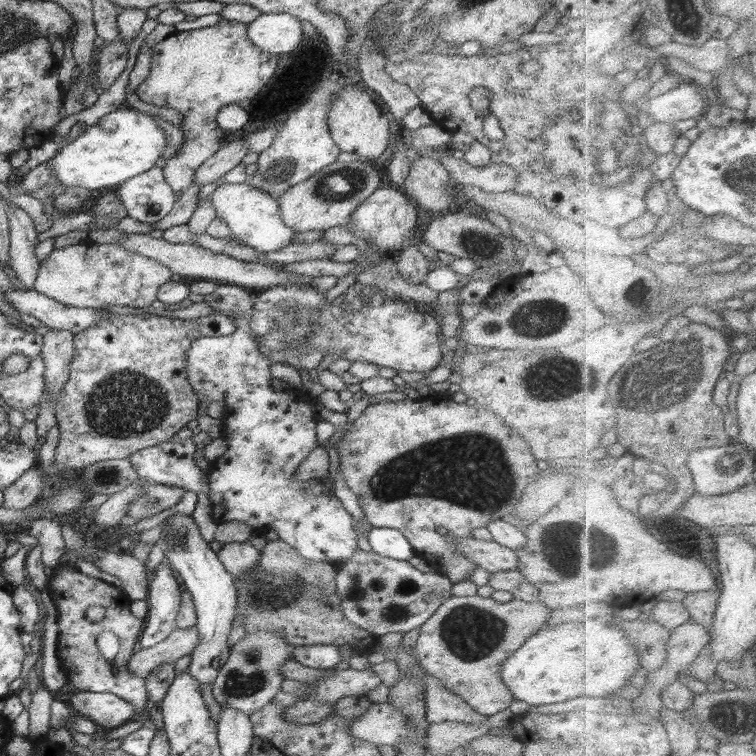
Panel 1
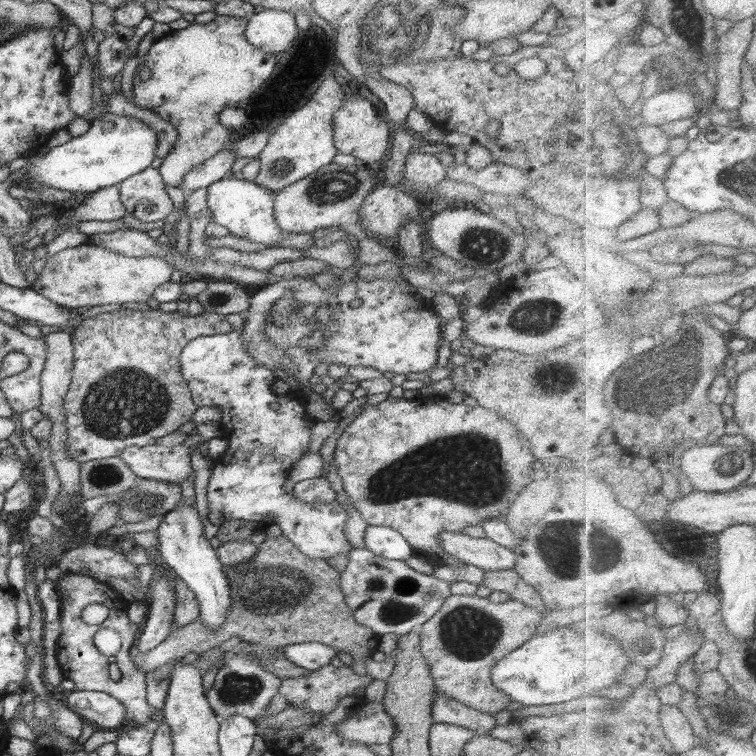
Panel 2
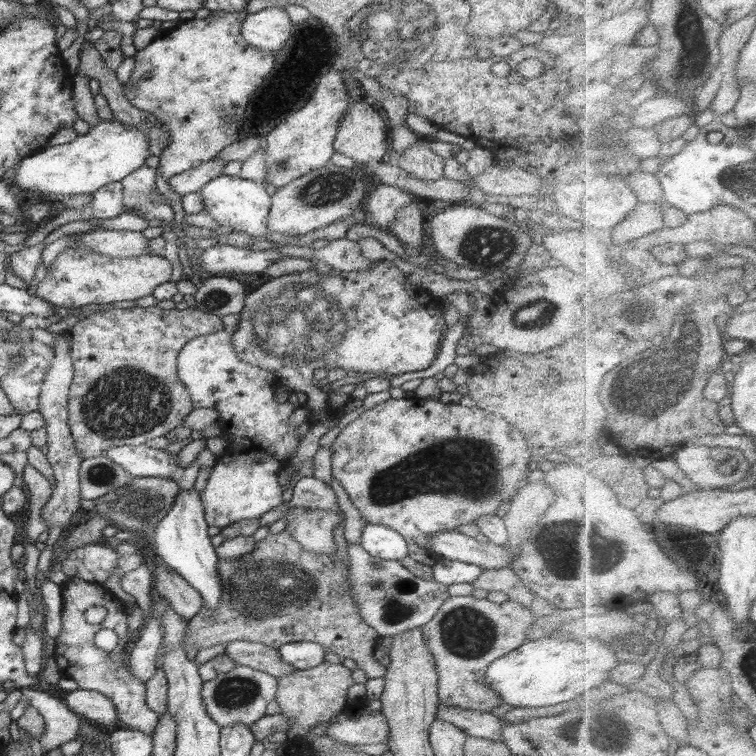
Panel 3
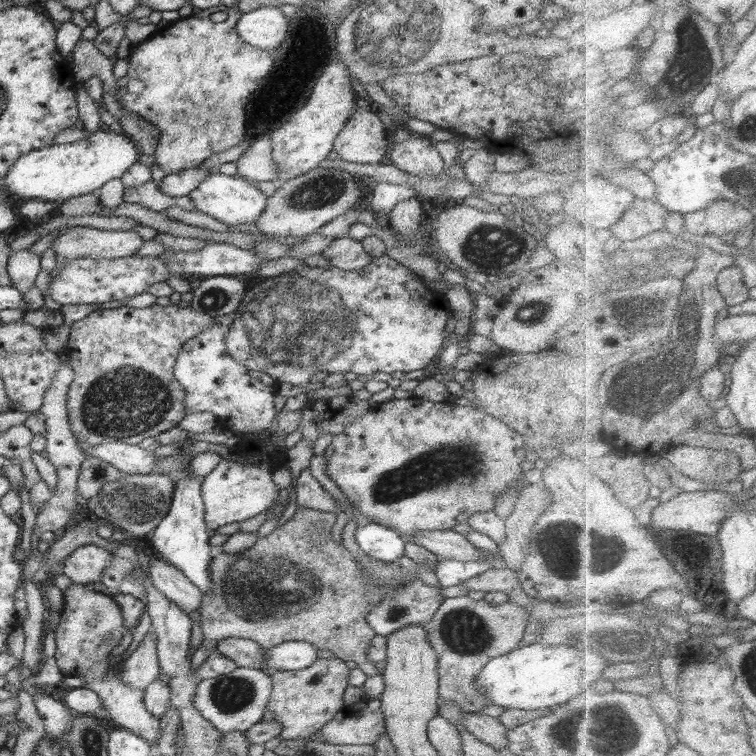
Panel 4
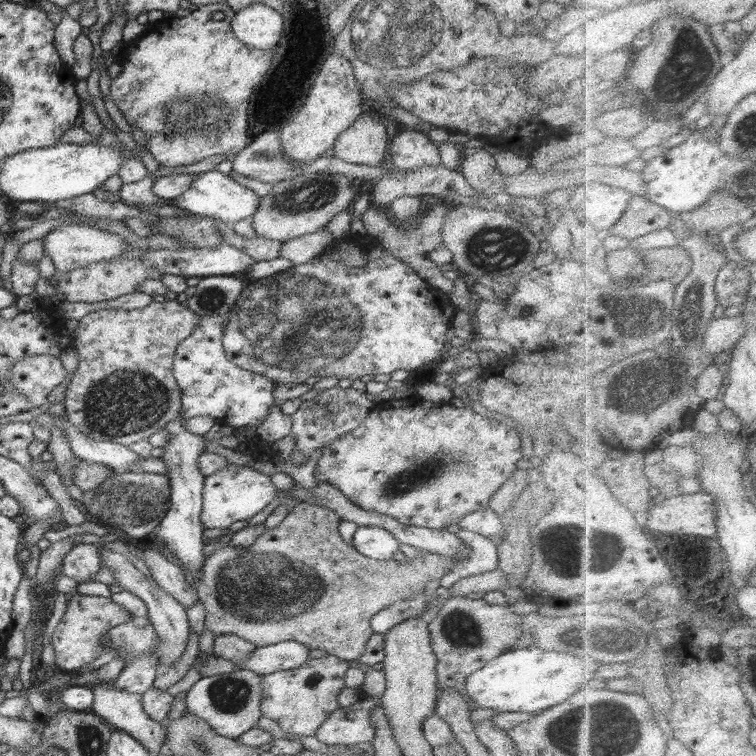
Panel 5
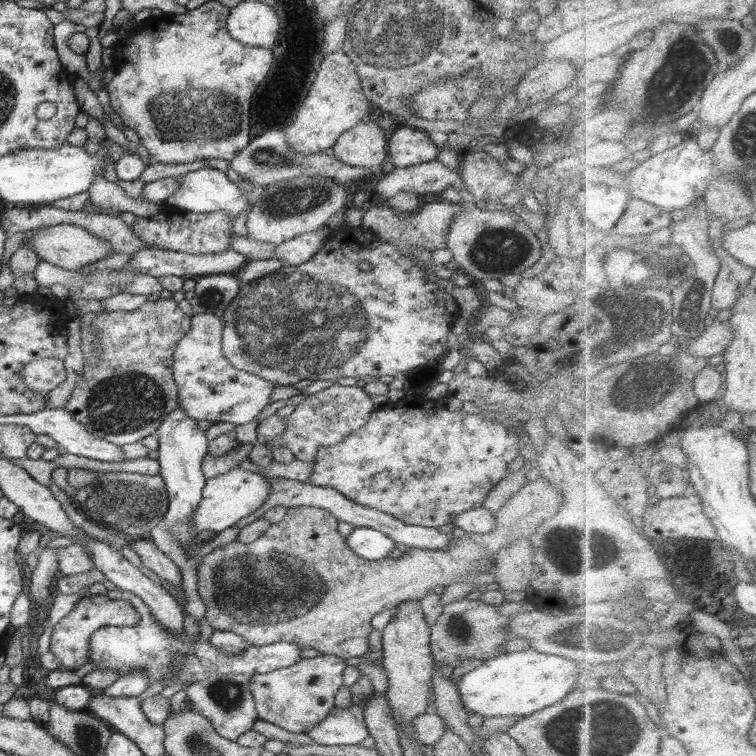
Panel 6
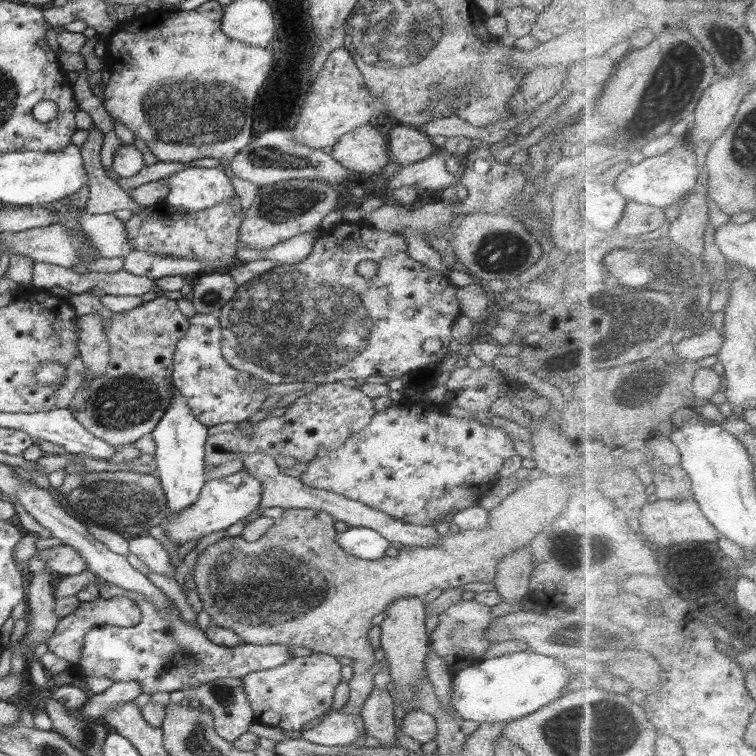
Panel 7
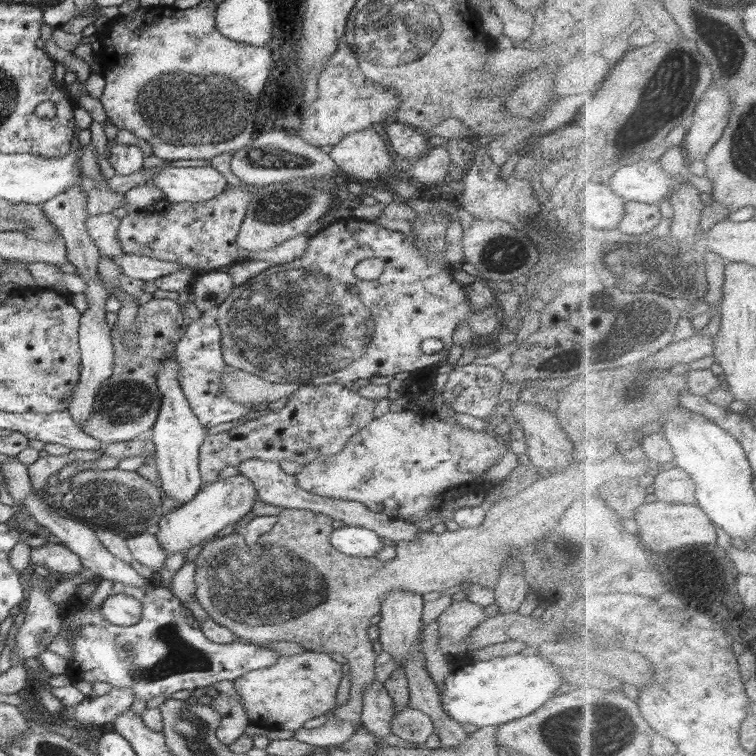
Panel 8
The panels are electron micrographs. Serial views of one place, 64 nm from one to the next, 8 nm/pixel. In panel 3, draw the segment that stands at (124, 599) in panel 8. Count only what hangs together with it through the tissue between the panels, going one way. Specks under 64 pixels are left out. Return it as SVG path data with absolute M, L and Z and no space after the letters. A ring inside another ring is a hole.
M70 578L61 586L63 609L61 630L55 638L55 651L52 655L60 668L60 674L74 679L82 690L94 690L107 696L116 707L117 720L126 724L126 728L153 734L159 723L159 714L148 708L145 703L145 684L132 675L129 661L124 655L128 640L128 622L124 600L112 594L109 586L100 583L86 582L83 578ZM92 606L103 606L108 610L106 618L100 624L86 622L84 613ZM103 628L112 629L118 634L118 644L114 650L106 652L94 644L94 637Z

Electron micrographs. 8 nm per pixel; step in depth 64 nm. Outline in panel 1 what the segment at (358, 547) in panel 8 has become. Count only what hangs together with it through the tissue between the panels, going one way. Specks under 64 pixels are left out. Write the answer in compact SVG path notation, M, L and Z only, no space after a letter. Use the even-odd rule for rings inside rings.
M372 527L367 533L368 542L375 554L403 561L409 561L417 555L399 530Z

